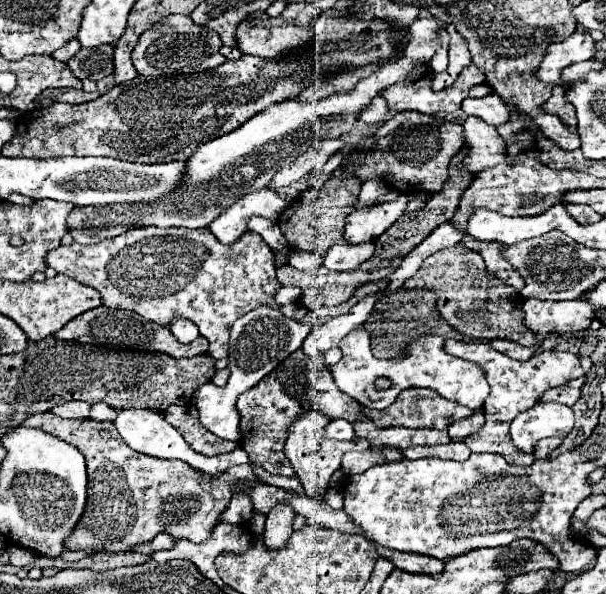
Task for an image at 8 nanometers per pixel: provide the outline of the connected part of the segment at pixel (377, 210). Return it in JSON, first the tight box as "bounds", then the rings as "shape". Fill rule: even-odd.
{"bounds":[343,194,409,244],"shape":[[[407,194],[397,196],[391,202],[373,204],[355,210],[349,214],[349,220],[345,224],[343,238],[347,244],[367,244],[375,238],[379,238],[387,228],[391,228],[405,212],[409,202]]]}

